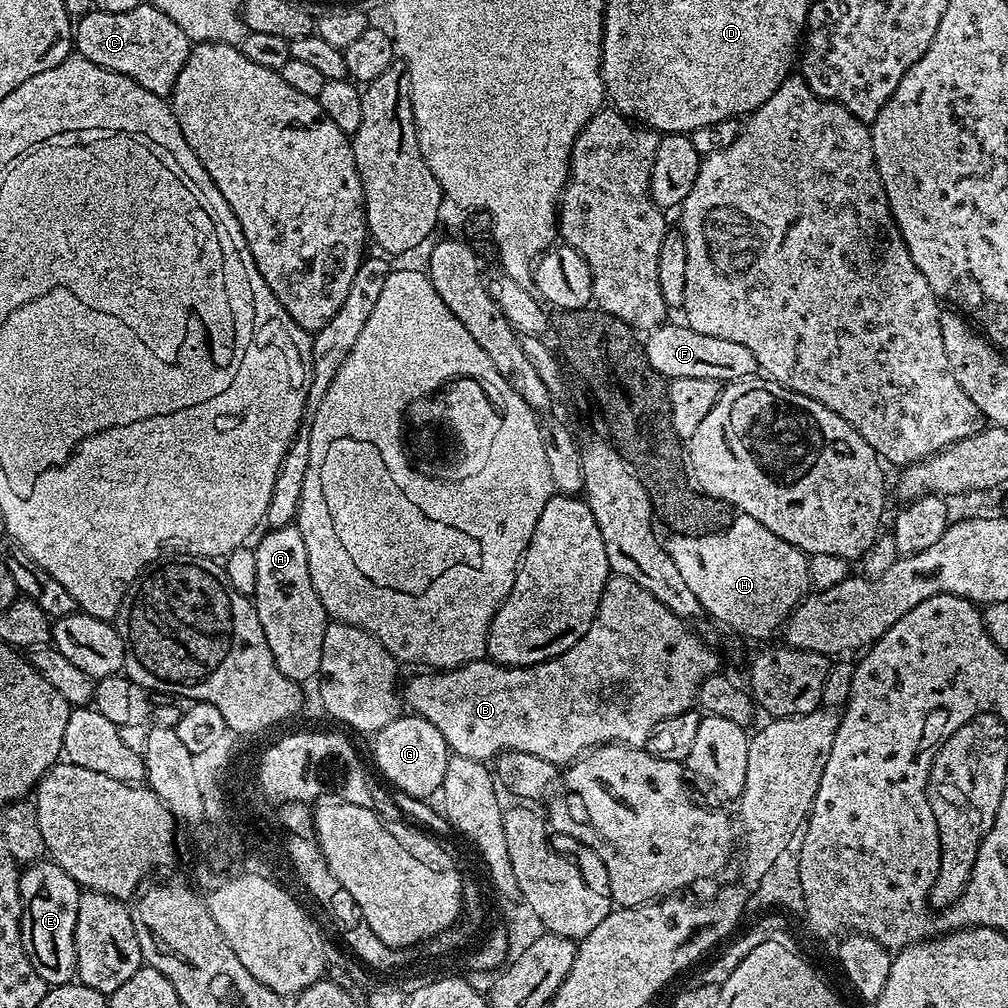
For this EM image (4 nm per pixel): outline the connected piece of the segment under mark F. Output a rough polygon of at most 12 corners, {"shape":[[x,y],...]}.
{"shape":[[665,322],[644,357],[669,381],[746,380],[758,372],[742,342]]}

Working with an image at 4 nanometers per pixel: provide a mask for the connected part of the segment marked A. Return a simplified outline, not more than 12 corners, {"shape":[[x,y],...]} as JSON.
{"shape":[[300,529],[254,544],[258,622],[278,670],[319,673],[330,617]]}

